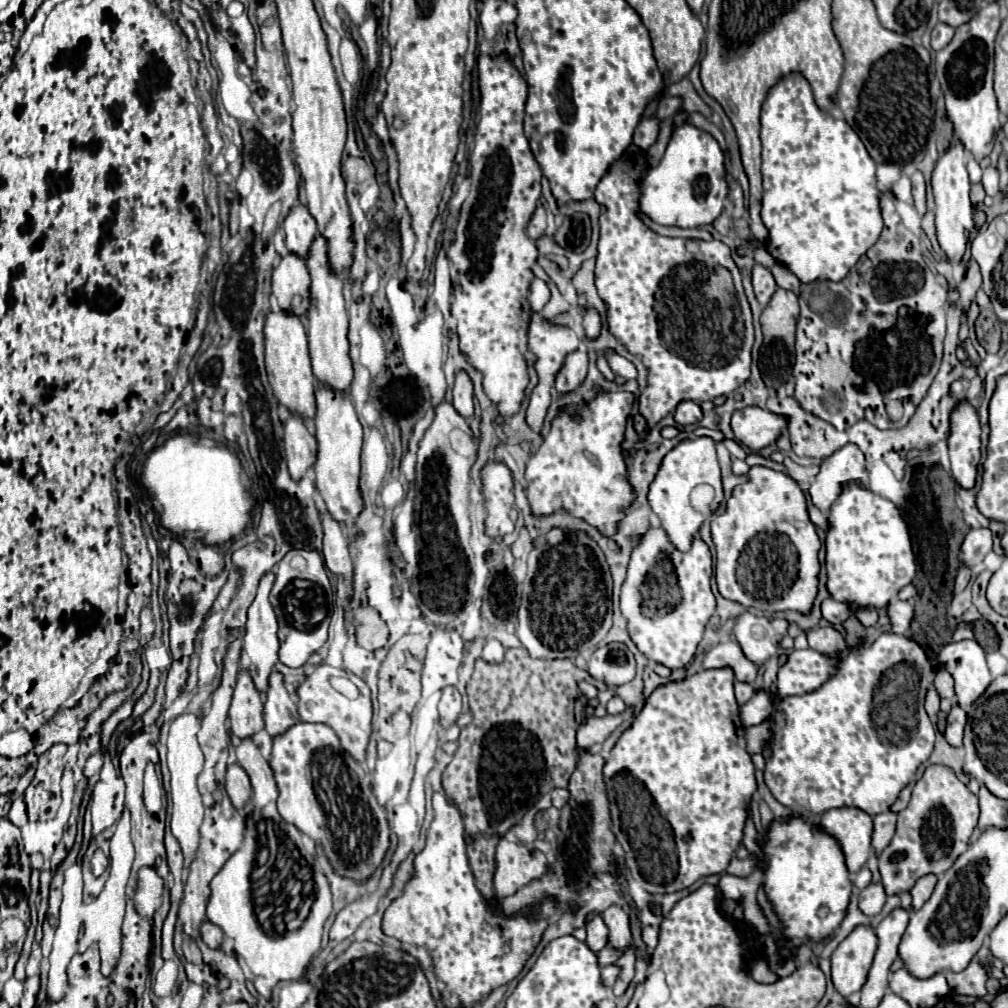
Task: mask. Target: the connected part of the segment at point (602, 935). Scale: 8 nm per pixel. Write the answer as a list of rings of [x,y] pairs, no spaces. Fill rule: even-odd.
[[[596,914],[588,924],[586,924],[586,946],[592,950],[592,952],[600,952],[606,942],[608,942],[608,928],[604,926],[604,920],[600,914]]]

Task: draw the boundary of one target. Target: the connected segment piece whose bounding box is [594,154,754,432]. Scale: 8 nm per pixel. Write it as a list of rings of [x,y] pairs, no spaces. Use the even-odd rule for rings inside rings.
[[[638,154],[638,156],[629,157],[621,156],[608,170],[608,174],[600,180],[596,192],[594,192],[594,198],[596,202],[602,206],[602,216],[600,216],[600,242],[598,242],[598,256],[596,256],[596,288],[598,288],[598,294],[606,300],[608,304],[608,324],[610,324],[610,332],[622,342],[628,346],[628,350],[638,356],[642,360],[642,364],[648,368],[648,386],[642,390],[640,394],[640,414],[646,418],[648,426],[646,426],[646,432],[650,428],[654,428],[666,414],[674,412],[676,406],[682,402],[682,400],[694,400],[694,402],[704,402],[704,400],[714,400],[716,396],[722,396],[722,394],[730,394],[734,392],[738,386],[742,386],[748,378],[750,378],[750,362],[752,362],[752,356],[750,356],[750,350],[752,350],[752,344],[754,344],[754,326],[752,326],[752,312],[750,312],[750,306],[748,306],[748,300],[744,296],[744,288],[742,288],[742,278],[740,278],[740,272],[732,260],[732,252],[730,248],[720,242],[720,240],[686,240],[686,238],[666,238],[666,236],[658,236],[656,232],[652,232],[650,228],[646,228],[640,218],[636,216],[636,210],[638,210],[638,198],[640,198],[640,188],[638,188],[638,182],[642,180],[642,176],[646,174],[646,156],[644,154]],[[724,270],[730,274],[732,282],[724,282]]]

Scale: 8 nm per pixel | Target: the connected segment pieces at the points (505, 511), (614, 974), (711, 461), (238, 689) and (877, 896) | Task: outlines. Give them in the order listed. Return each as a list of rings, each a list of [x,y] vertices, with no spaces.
[[[488,460],[480,472],[480,478],[487,509],[484,520],[486,536],[502,542],[502,538],[514,530],[514,522],[509,516],[514,507],[512,470],[504,462]]]
[[[610,964],[610,966],[606,966],[606,968],[602,968],[602,972],[600,972],[600,976],[602,976],[602,982],[604,982],[604,986],[614,986],[614,982],[616,982],[616,978],[618,978],[618,972],[620,972],[620,968],[618,966],[614,966],[614,964]]]
[[[700,436],[700,438],[686,438],[682,442],[678,442],[662,460],[660,464],[660,470],[656,472],[656,478],[650,486],[650,492],[648,492],[648,502],[652,506],[652,510],[660,516],[662,520],[662,528],[666,530],[670,542],[682,550],[682,552],[688,552],[690,550],[690,544],[692,544],[692,538],[694,534],[698,532],[700,524],[704,522],[704,514],[696,512],[692,506],[690,506],[690,490],[696,486],[696,484],[710,484],[714,486],[715,497],[711,503],[711,511],[714,512],[718,508],[719,504],[724,500],[724,493],[721,480],[720,464],[718,464],[718,458],[716,458],[716,442],[708,436]]]
[[[240,670],[228,712],[232,734],[236,734],[238,738],[248,738],[264,728],[262,706],[262,694],[256,690],[252,676],[248,674],[248,670]]]
[[[870,882],[864,890],[860,890],[860,910],[866,916],[876,916],[882,910],[886,898],[888,898],[888,894],[886,894],[882,882]]]

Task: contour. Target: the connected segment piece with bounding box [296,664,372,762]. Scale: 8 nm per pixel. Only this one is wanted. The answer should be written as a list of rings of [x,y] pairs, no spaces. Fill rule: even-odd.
[[[320,664],[320,666],[316,666],[312,670],[312,674],[306,676],[306,680],[298,686],[296,694],[298,694],[298,714],[300,714],[300,720],[328,724],[336,732],[336,736],[340,738],[344,750],[352,758],[362,762],[364,756],[366,756],[366,746],[368,746],[370,732],[372,732],[372,726],[370,726],[370,722],[372,722],[372,702],[370,702],[370,688],[366,686],[366,682],[360,680],[358,676],[354,676],[352,672],[338,670],[338,668],[332,668],[328,664]],[[330,676],[346,676],[346,678],[354,680],[354,684],[360,688],[358,700],[348,700],[342,694],[338,694],[330,686],[330,682],[328,682]]]

